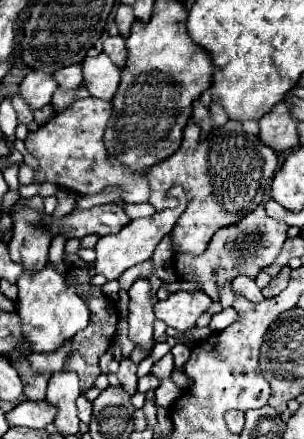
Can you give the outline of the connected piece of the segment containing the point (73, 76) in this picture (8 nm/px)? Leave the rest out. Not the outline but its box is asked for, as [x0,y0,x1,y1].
[53,64,83,90]

